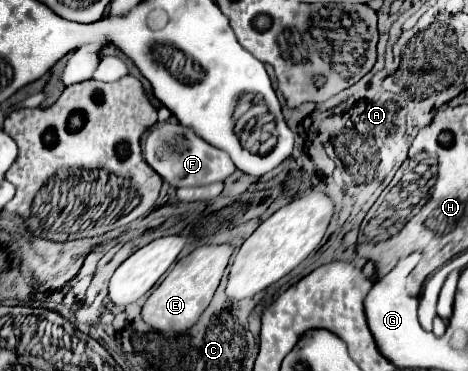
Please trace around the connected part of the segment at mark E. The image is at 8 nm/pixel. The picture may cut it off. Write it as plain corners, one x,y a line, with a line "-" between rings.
203,245
187,257
179,259
163,283
149,295
143,305
141,317
157,331
185,331
197,323
197,317
213,299
213,293
223,277
223,271
233,253
231,245

